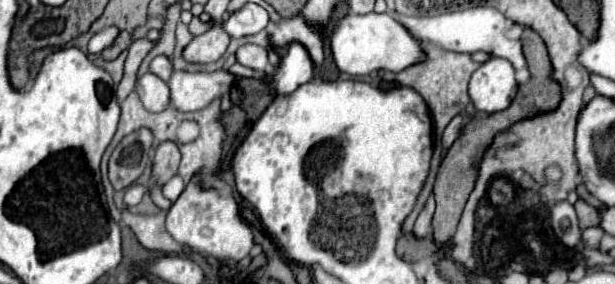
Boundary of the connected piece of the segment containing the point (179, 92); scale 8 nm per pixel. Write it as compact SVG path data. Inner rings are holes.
M175 70L169 88L171 104L181 112L195 112L207 108L215 98L229 94L237 76L219 70L219 72L179 72Z

